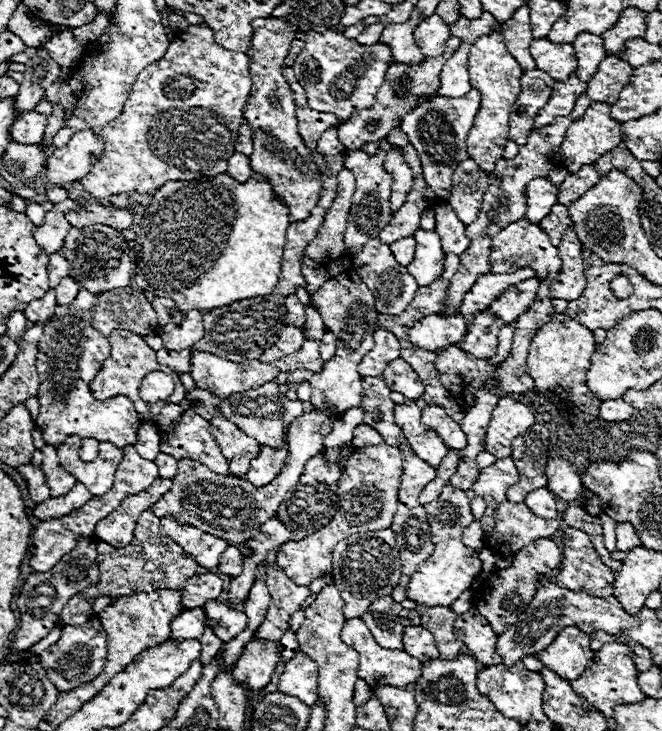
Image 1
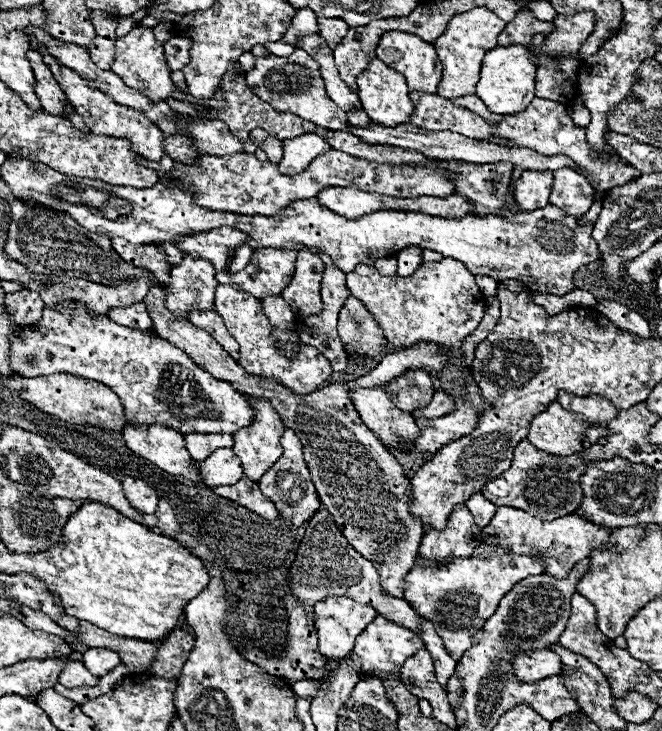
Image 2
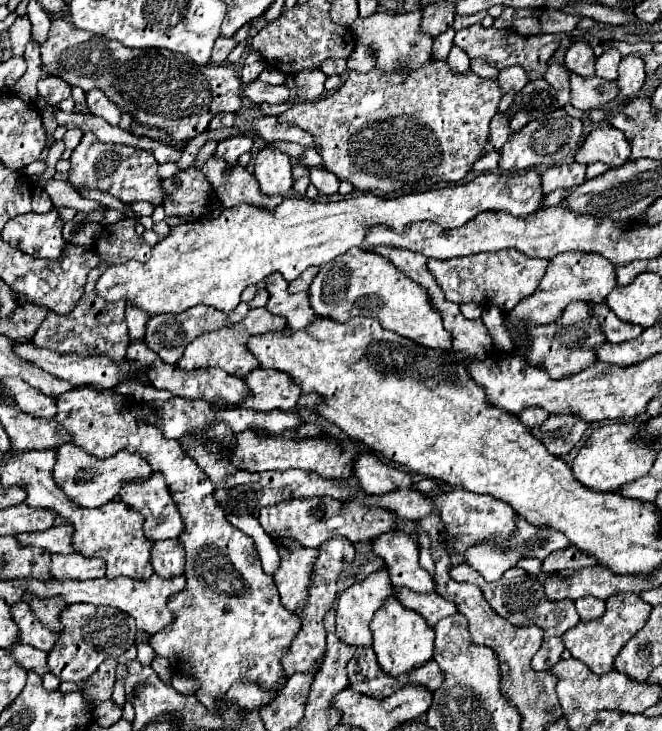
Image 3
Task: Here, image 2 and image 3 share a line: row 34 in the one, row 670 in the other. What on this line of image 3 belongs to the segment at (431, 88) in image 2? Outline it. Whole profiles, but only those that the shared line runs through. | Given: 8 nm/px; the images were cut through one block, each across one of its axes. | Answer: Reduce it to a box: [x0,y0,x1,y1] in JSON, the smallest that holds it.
[370,594,434,678]

